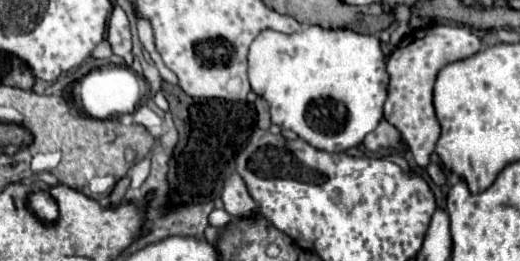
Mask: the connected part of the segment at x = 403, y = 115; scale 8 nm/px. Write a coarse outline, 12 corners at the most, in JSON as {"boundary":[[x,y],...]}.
{"boundary":[[469,27],[403,37],[387,61],[385,119],[425,169],[439,139],[433,83],[483,49]]}

